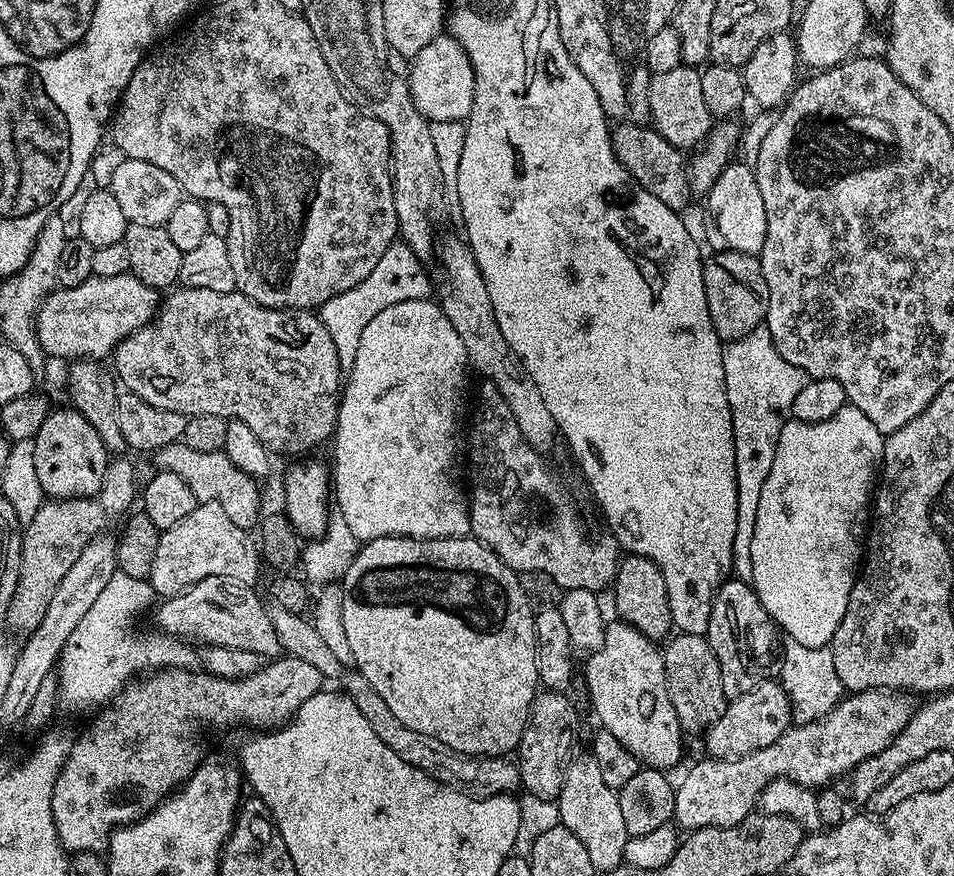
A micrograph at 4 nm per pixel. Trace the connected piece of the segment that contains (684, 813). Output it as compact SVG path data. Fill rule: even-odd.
M875 688L874 690L866 690L865 692L854 692L845 695L839 704L824 715L821 720L809 720L807 722L799 723L797 726L789 727L788 731L783 732L778 738L778 742L770 742L770 746L762 746L762 750L754 750L745 756L739 756L733 760L718 760L715 758L703 758L688 773L684 776L684 781L681 784L675 785L676 790L676 815L674 817L675 823L684 830L695 830L697 828L725 828L726 826L738 826L738 822L742 822L748 816L752 815L754 809L759 805L760 795L762 790L766 790L766 786L770 786L772 780L793 780L801 784L803 788L810 788L813 790L819 789L821 786L831 785L836 782L840 775L851 773L852 769L858 766L858 762L862 762L866 758L870 758L874 754L878 754L878 750L886 750L886 746L890 746L890 742L902 730L902 726L906 726L906 722L910 720L912 715L916 713L918 704L917 701L912 701L913 697L904 690L885 690L883 688Z

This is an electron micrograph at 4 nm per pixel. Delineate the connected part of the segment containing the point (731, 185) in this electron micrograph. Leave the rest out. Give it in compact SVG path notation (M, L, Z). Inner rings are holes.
M739 162L728 164L718 174L718 182L706 193L706 200L711 247L722 252L759 254L766 242L766 206L762 206L762 190L758 190L755 171Z

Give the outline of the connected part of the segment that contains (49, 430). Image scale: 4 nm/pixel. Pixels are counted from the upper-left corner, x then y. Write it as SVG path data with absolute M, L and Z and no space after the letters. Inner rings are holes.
M65 406L57 410L49 411L48 416L42 422L42 430L34 440L34 465L38 474L39 485L44 491L45 497L57 500L69 500L70 498L82 498L94 496L104 487L104 475L110 463L110 454L98 436L98 430L90 426L90 422L71 406Z

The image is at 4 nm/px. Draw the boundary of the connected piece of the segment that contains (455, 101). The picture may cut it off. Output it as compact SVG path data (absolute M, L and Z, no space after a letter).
M441 34L430 42L430 46L422 46L417 56L411 57L408 75L408 89L414 98L414 106L433 124L449 124L455 120L467 121L470 110L474 106L474 66L466 54L466 50L451 34Z

